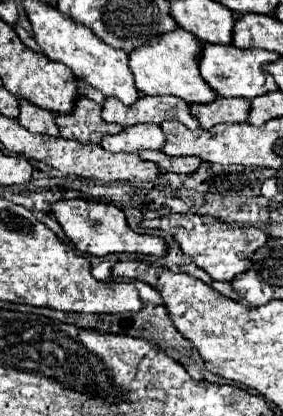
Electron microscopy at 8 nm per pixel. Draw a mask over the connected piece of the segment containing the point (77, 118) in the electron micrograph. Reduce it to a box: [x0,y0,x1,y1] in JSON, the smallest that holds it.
[55,96,123,144]

